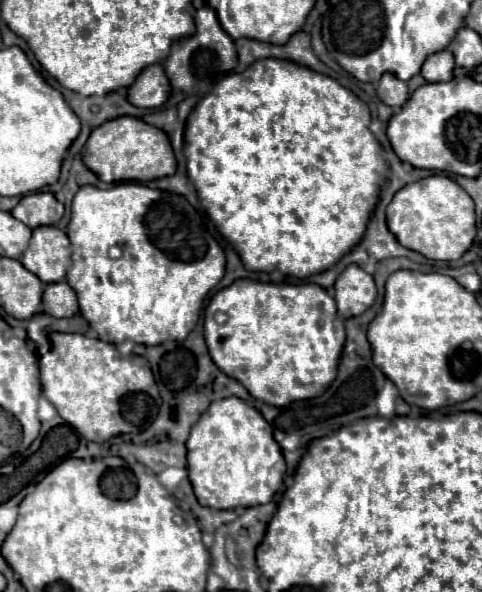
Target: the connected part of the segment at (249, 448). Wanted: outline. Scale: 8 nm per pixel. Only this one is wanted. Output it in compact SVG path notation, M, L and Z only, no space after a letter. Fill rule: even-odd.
M226 397L214 401L202 413L190 433L188 475L200 505L210 509L236 509L268 503L286 473L280 445L272 437L270 423L246 401Z

